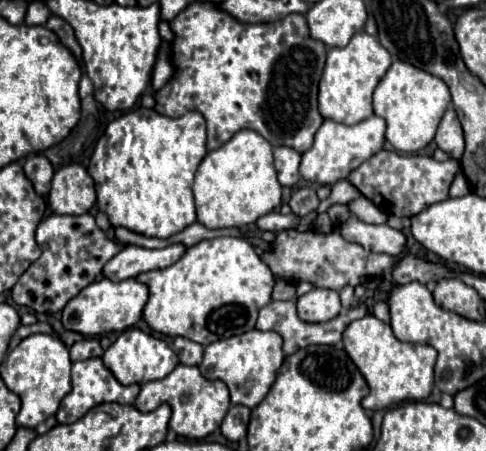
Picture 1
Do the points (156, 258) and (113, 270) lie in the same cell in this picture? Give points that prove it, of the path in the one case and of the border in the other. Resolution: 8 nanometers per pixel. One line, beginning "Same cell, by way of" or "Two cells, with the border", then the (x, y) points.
Same cell, by way of (131, 256), (116, 262)

